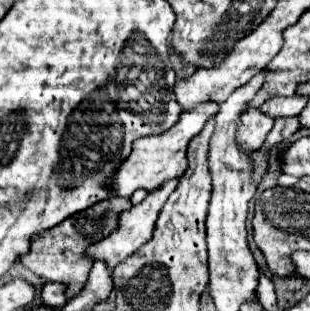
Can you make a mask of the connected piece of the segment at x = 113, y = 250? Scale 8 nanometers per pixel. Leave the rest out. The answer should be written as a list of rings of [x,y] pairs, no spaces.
[[[170,180],[168,184],[164,184],[164,188],[160,188],[160,190],[156,190],[156,192],[150,192],[140,204],[130,206],[128,210],[124,210],[124,212],[120,214],[120,218],[118,218],[116,230],[114,230],[108,238],[102,238],[102,240],[90,244],[84,254],[86,254],[88,258],[92,258],[92,260],[104,262],[106,268],[108,268],[108,272],[112,272],[122,260],[126,260],[130,254],[134,254],[142,244],[146,244],[146,242],[152,238],[152,228],[154,228],[154,224],[156,224],[156,216],[160,214],[164,202],[168,200],[168,196],[170,196],[172,190],[176,188],[176,184],[178,184],[178,180]]]

